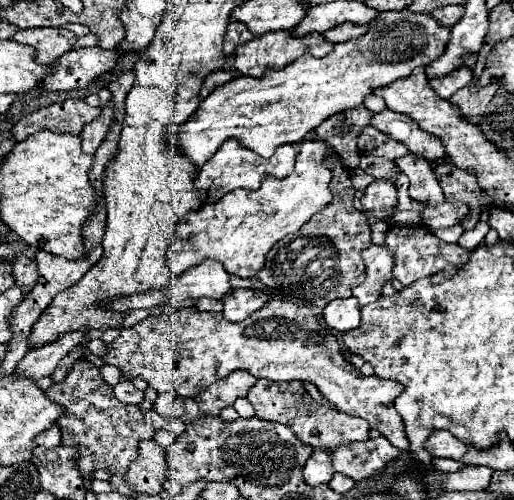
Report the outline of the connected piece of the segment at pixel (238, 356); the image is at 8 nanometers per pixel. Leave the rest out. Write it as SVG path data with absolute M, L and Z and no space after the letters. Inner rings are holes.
M269 300L259 312L251 314L243 322L229 322L223 318L221 312L217 314L201 312L195 306L175 310L175 312L161 312L159 316L149 316L131 328L121 328L119 338L107 344L107 354L101 356L101 360L109 366L117 366L121 370L121 380L131 380L135 376L141 376L143 380L149 382L149 386L155 392L175 390L181 396L193 396L195 392L205 390L207 386L225 378L237 368L251 372L255 378L285 380L285 382L291 382L291 380L311 382L333 406L337 406L337 410L349 416L365 418L371 424L371 428L379 430L395 448L409 450L403 418L393 406L395 398L403 392L403 386L399 382L383 380L376 375L370 378L363 376L353 364L345 362L339 342L335 340L331 332L327 332L323 324L317 322L315 314L309 308L301 308L293 302Z

